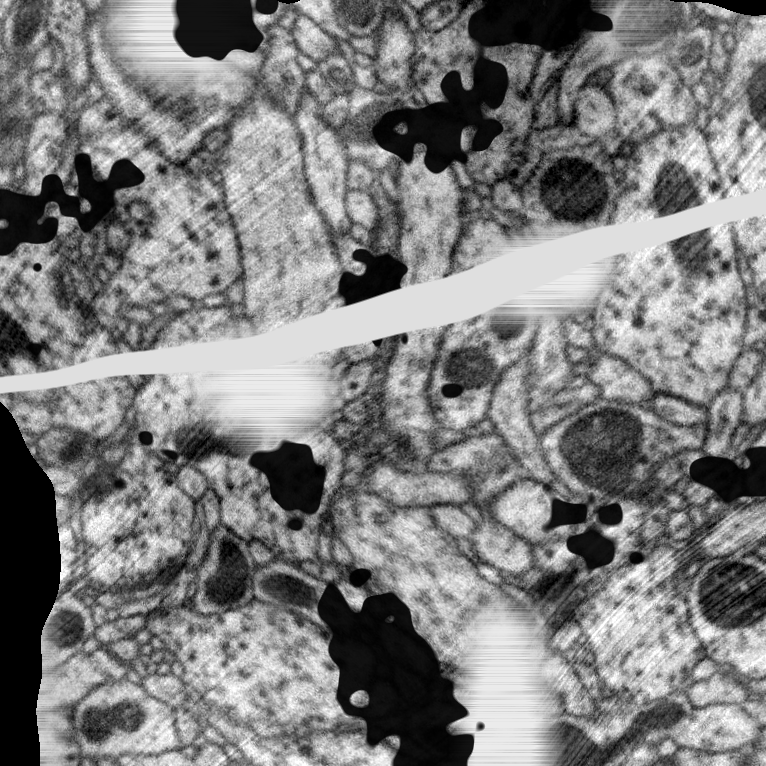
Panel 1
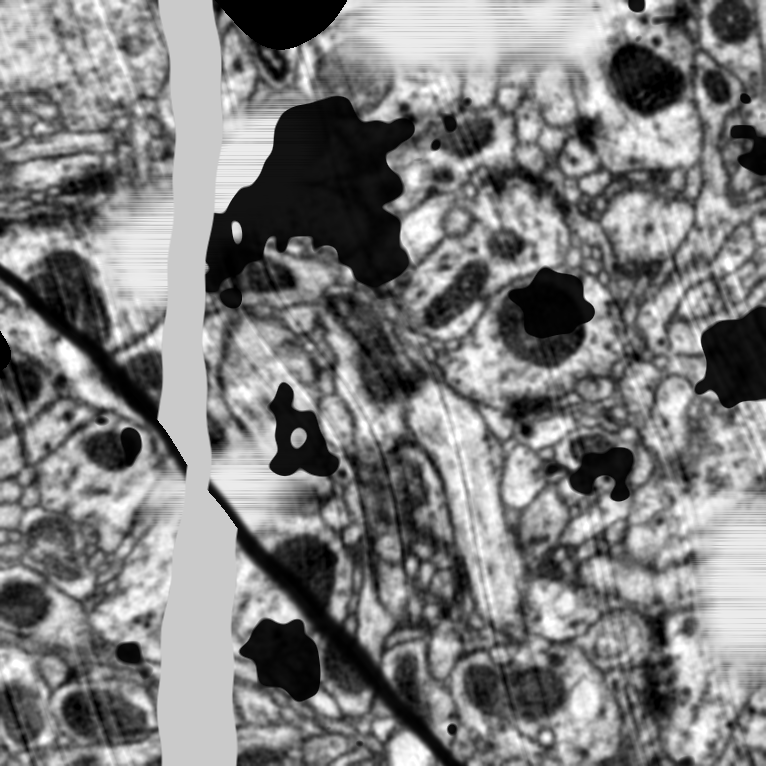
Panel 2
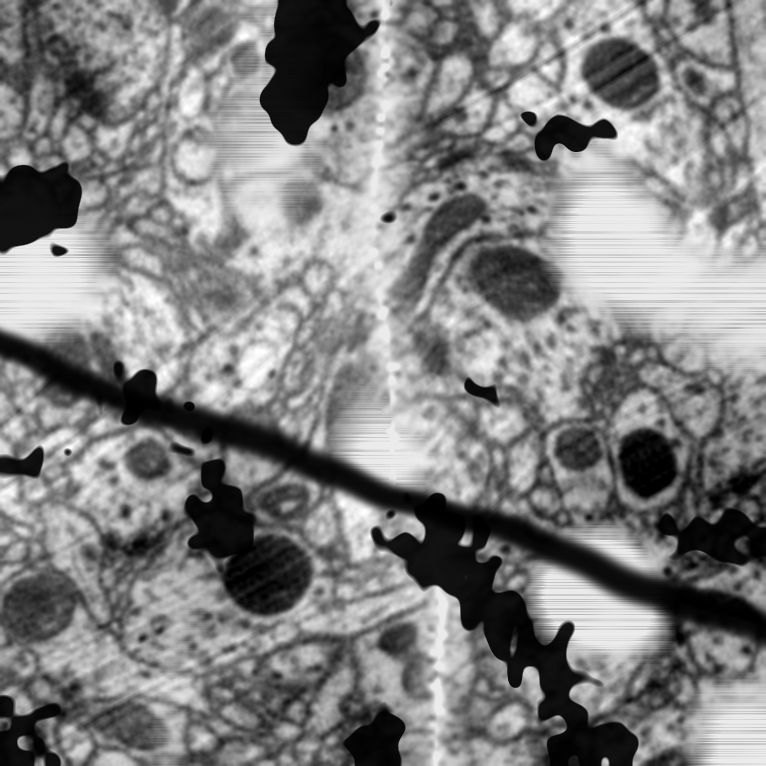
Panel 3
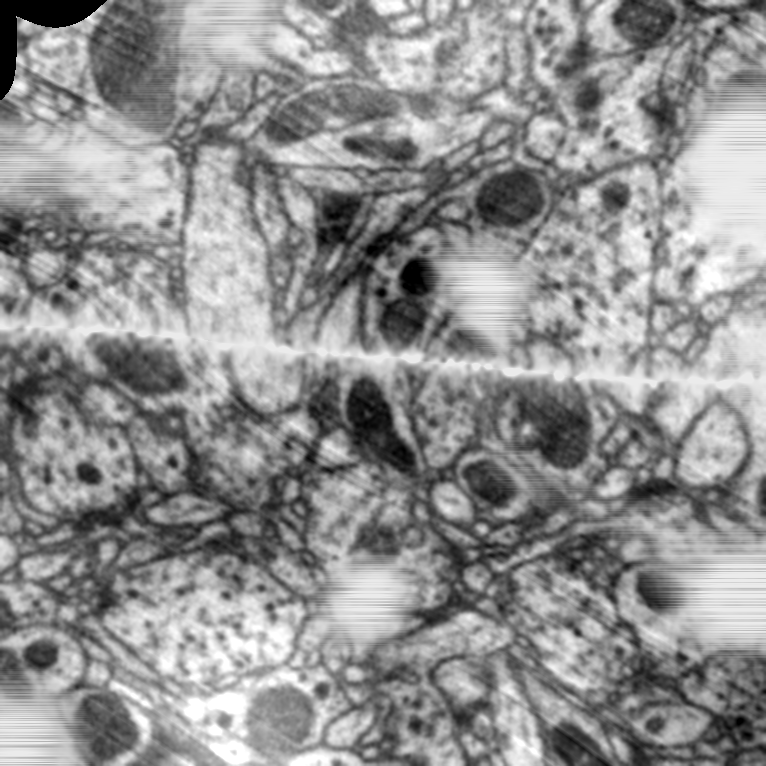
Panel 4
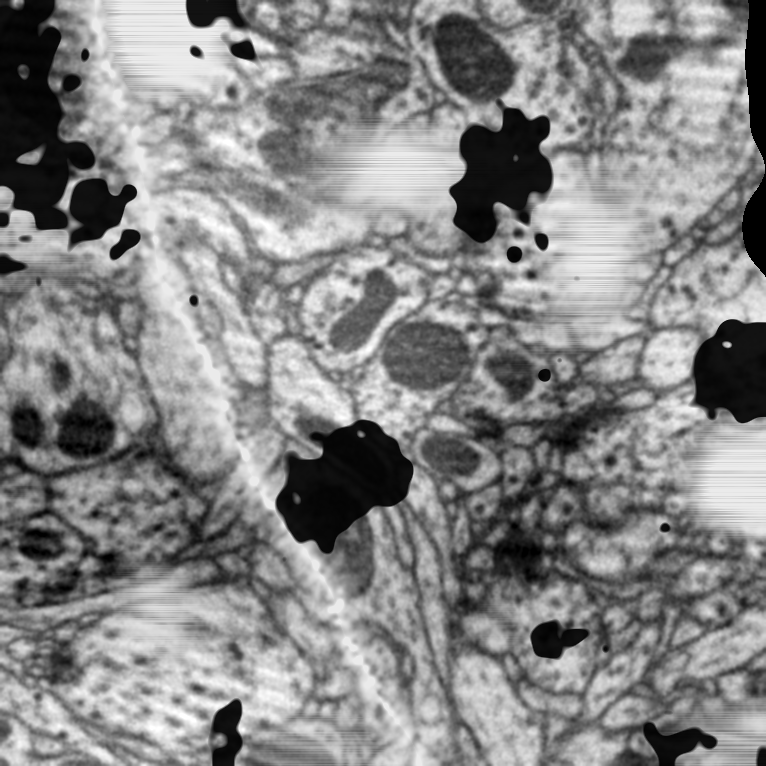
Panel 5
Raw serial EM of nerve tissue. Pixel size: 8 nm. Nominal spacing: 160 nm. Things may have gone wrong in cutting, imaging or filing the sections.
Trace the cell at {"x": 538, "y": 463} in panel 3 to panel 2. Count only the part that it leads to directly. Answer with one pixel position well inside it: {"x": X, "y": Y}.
{"x": 524, "y": 474}

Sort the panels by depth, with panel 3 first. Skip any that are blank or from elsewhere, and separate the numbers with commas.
3, 2, 5, 4, 1

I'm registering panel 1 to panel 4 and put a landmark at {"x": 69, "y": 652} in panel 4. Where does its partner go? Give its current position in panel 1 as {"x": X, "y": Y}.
{"x": 152, "y": 721}

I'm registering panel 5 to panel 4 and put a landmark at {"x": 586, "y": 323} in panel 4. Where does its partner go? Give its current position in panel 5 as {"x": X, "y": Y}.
{"x": 548, "y": 294}

